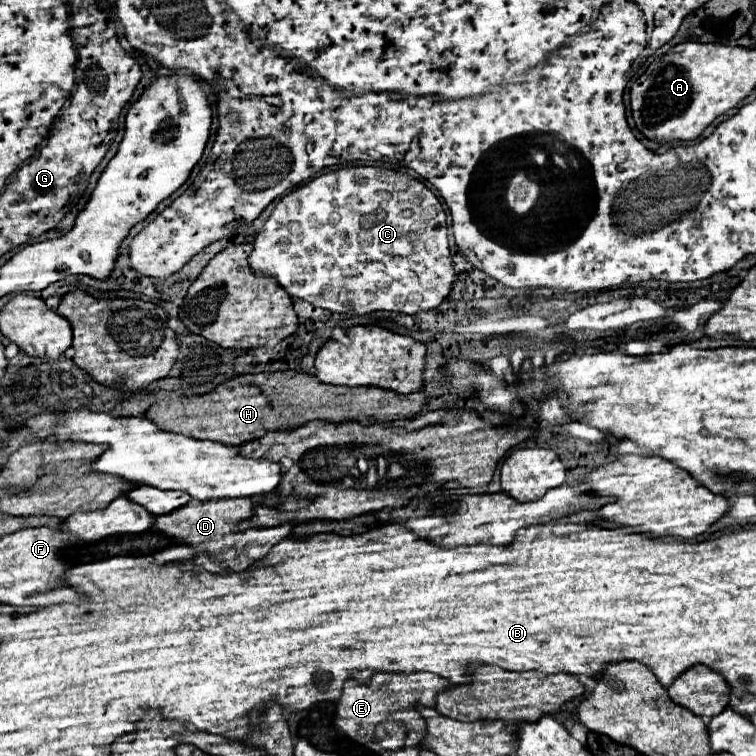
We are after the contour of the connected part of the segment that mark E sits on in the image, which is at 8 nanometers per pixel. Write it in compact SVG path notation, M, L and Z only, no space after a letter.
M413 672L413 674L375 674L371 684L359 684L355 680L347 680L345 688L343 688L343 696L339 700L337 712L335 712L335 726L339 730L343 730L351 740L359 742L361 736L365 736L365 740L373 740L373 732L375 726L383 720L389 718L389 714L401 712L401 710L411 710L417 704L421 706L435 706L435 698L439 692L451 688L453 684L447 678L441 678L437 674L429 674L429 672Z

